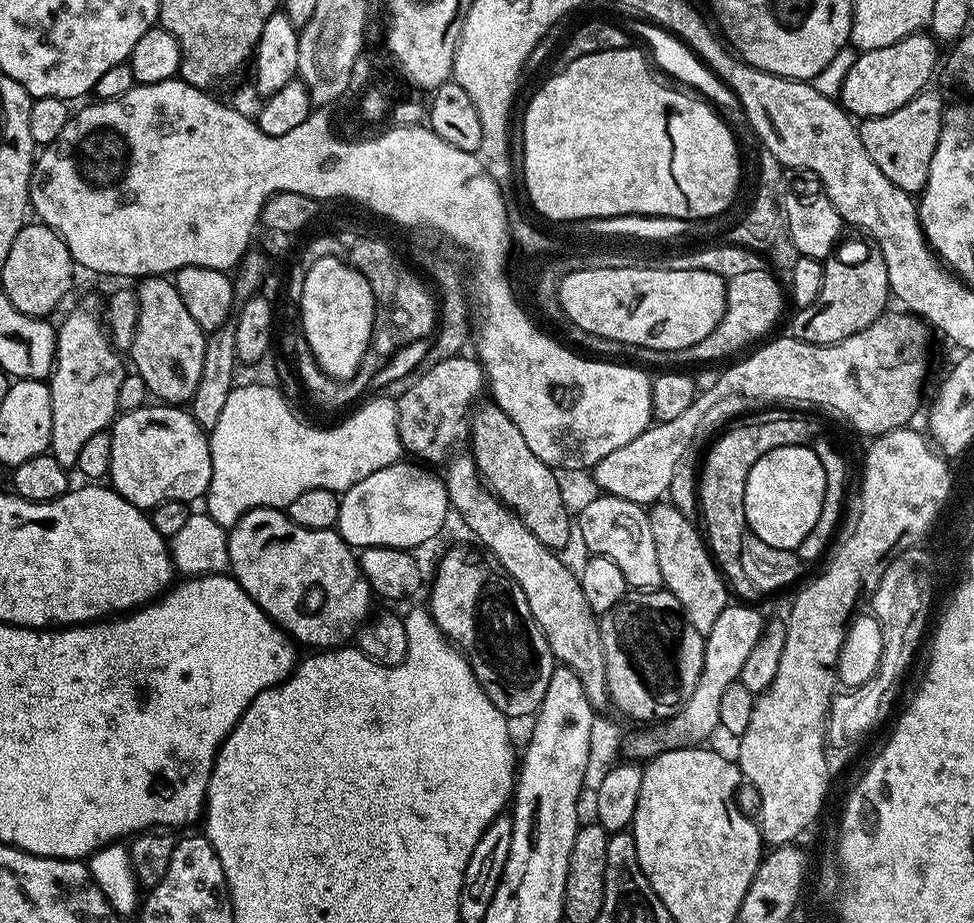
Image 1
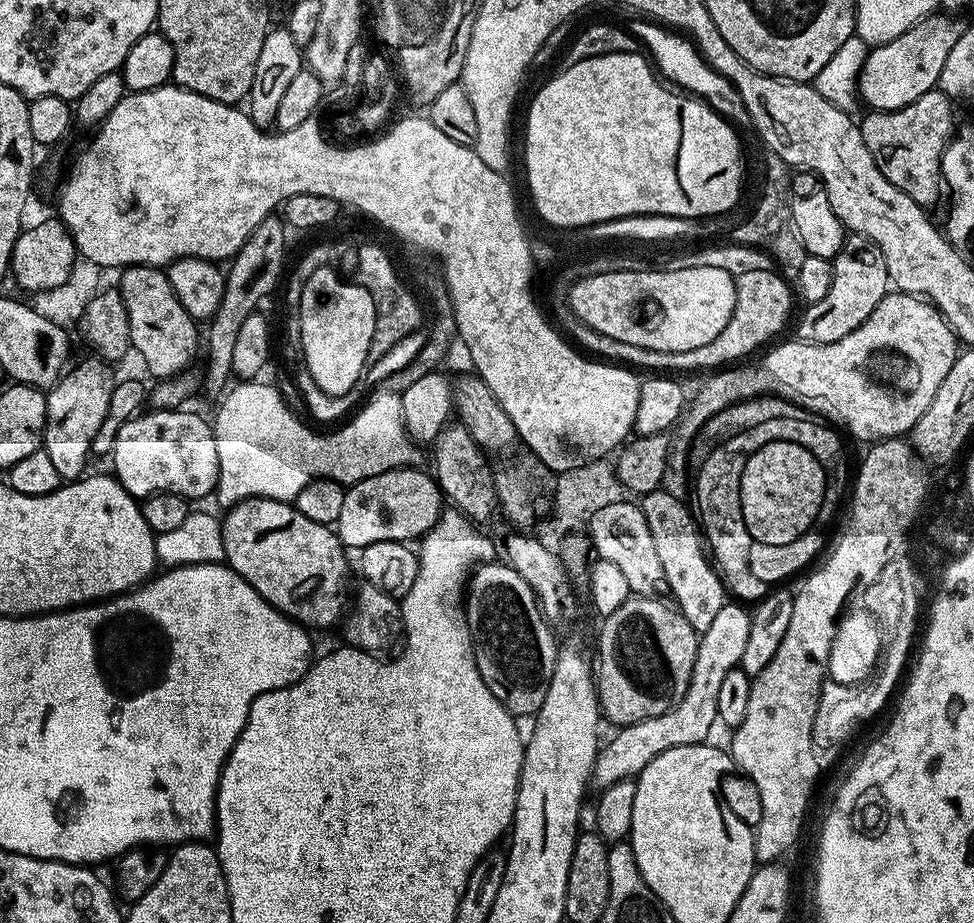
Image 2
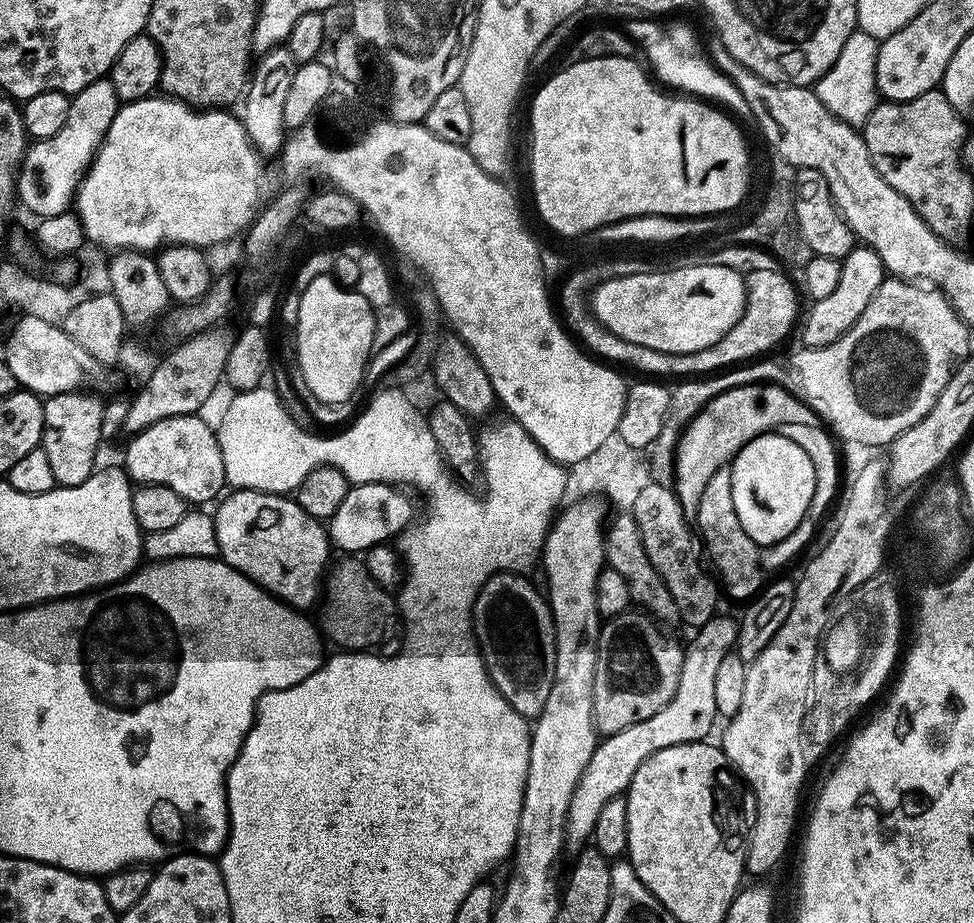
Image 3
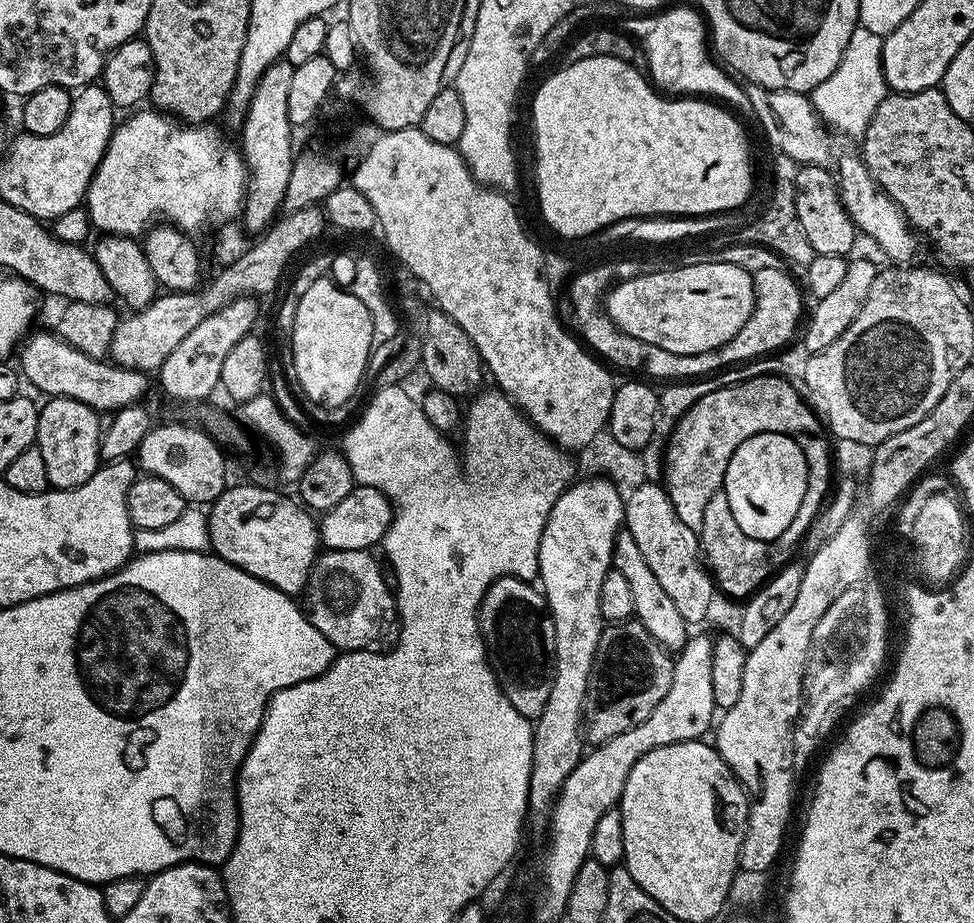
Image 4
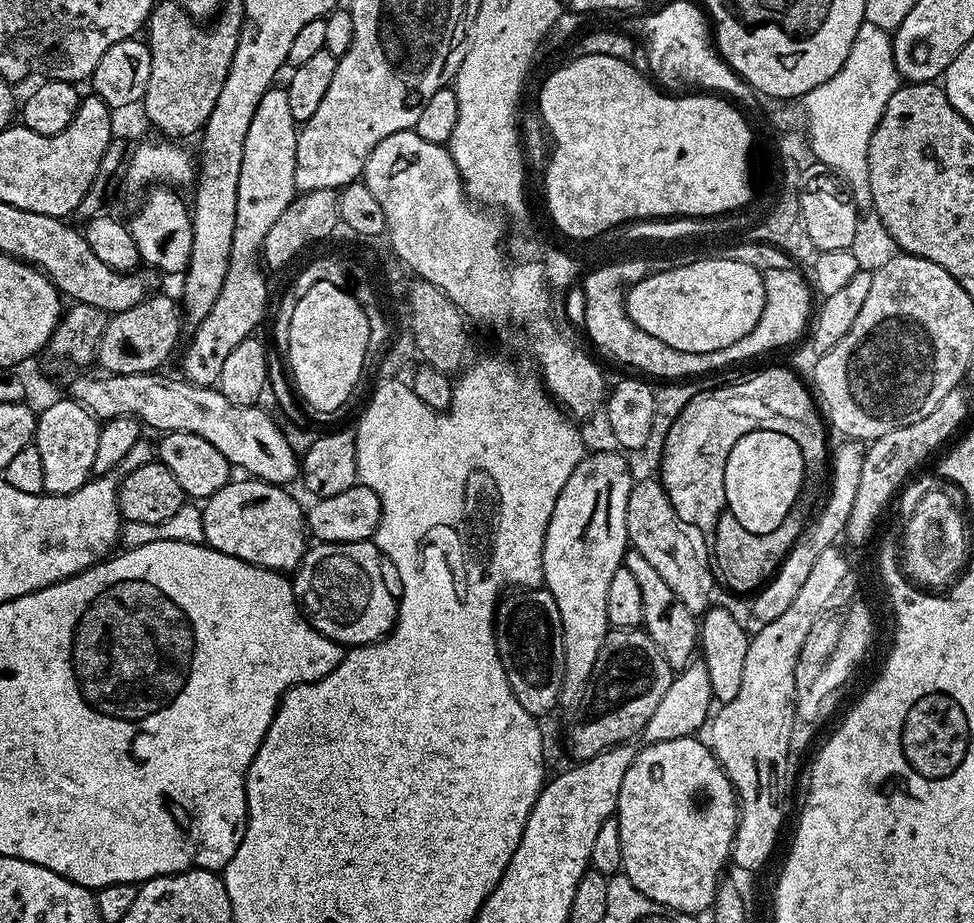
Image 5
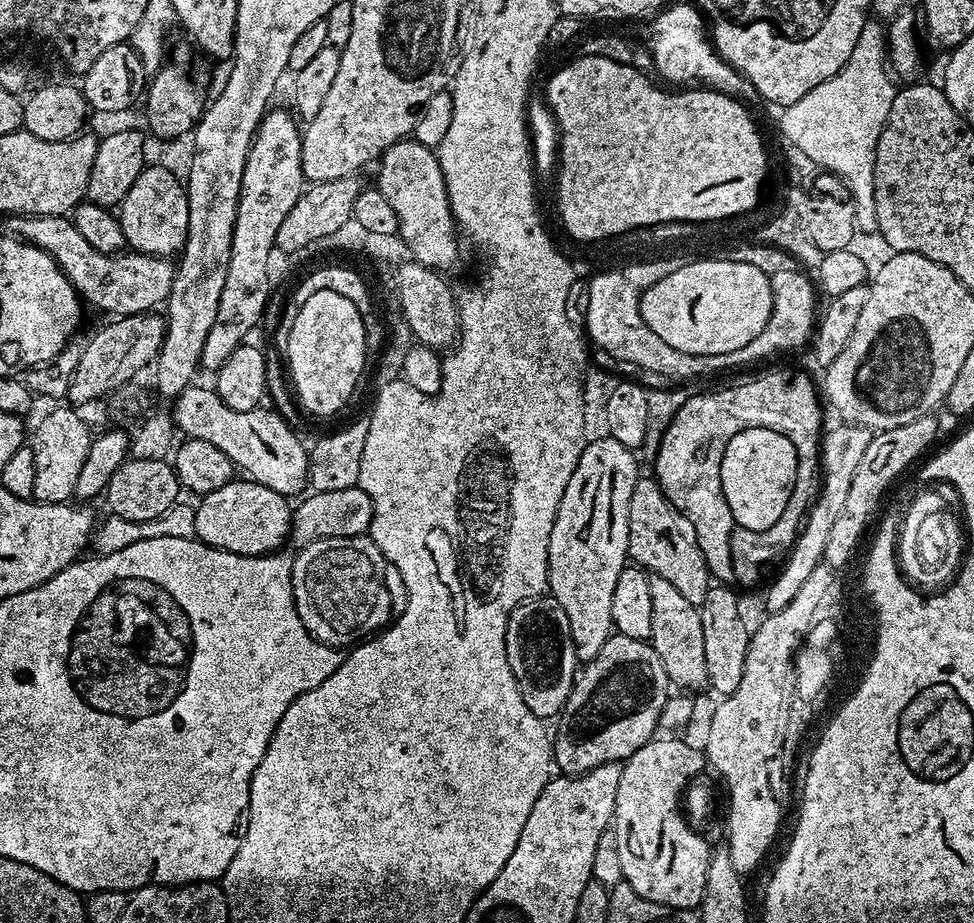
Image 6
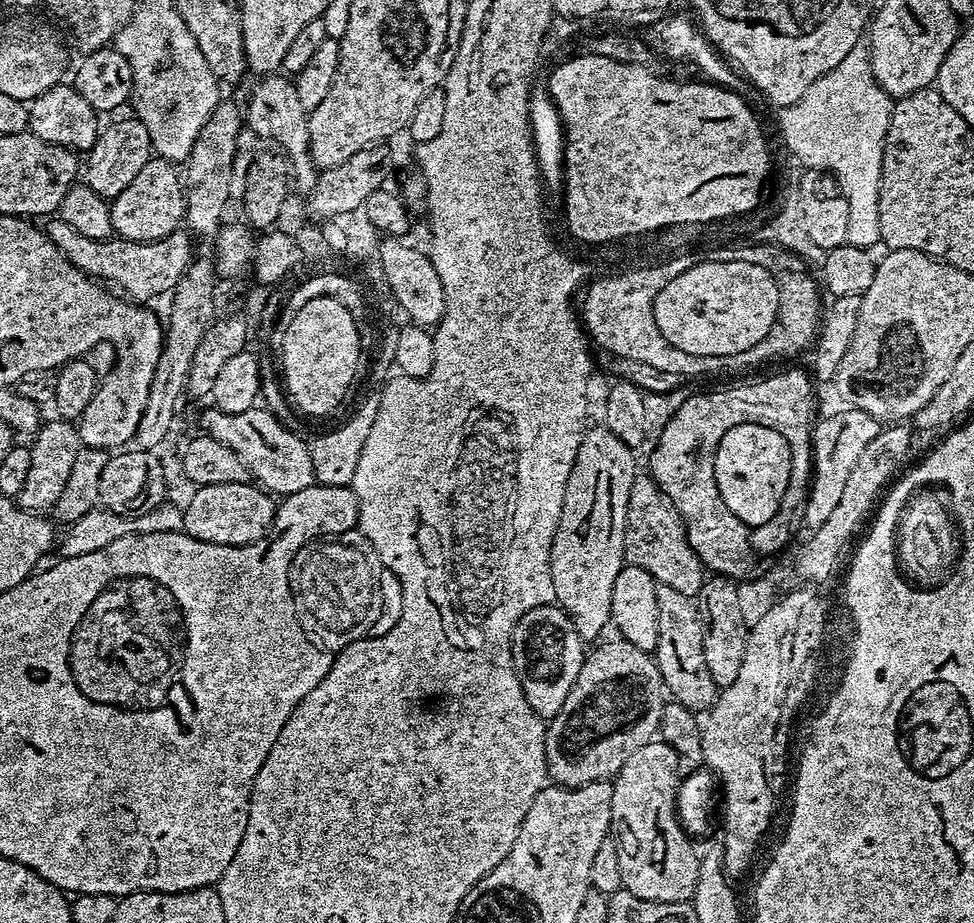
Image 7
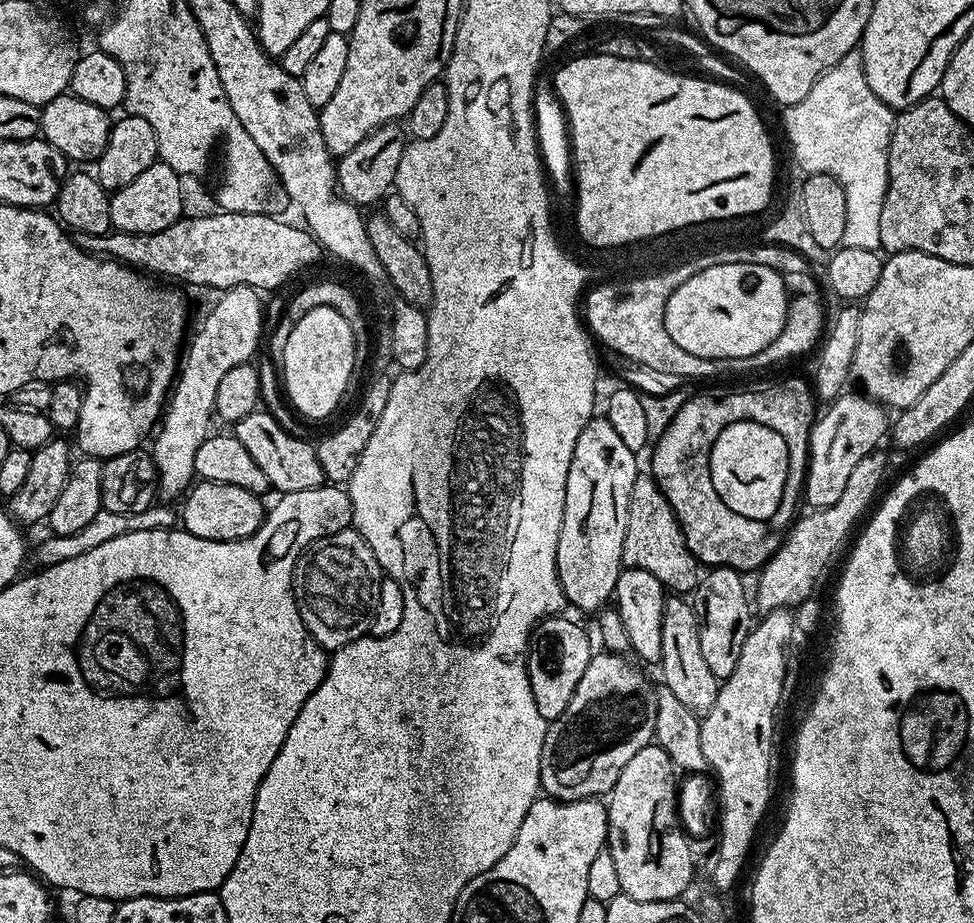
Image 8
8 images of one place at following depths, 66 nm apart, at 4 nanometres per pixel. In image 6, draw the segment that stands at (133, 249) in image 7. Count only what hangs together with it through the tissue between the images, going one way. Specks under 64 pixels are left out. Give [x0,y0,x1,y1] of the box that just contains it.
[7,216,174,317]

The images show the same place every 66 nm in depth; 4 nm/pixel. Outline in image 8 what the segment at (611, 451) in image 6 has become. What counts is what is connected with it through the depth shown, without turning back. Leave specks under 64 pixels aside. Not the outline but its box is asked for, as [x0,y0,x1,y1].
[558,418,638,613]

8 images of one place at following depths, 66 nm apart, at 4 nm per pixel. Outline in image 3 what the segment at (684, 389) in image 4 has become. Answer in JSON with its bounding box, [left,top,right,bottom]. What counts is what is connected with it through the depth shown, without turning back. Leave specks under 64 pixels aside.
[646,358,792,488]

